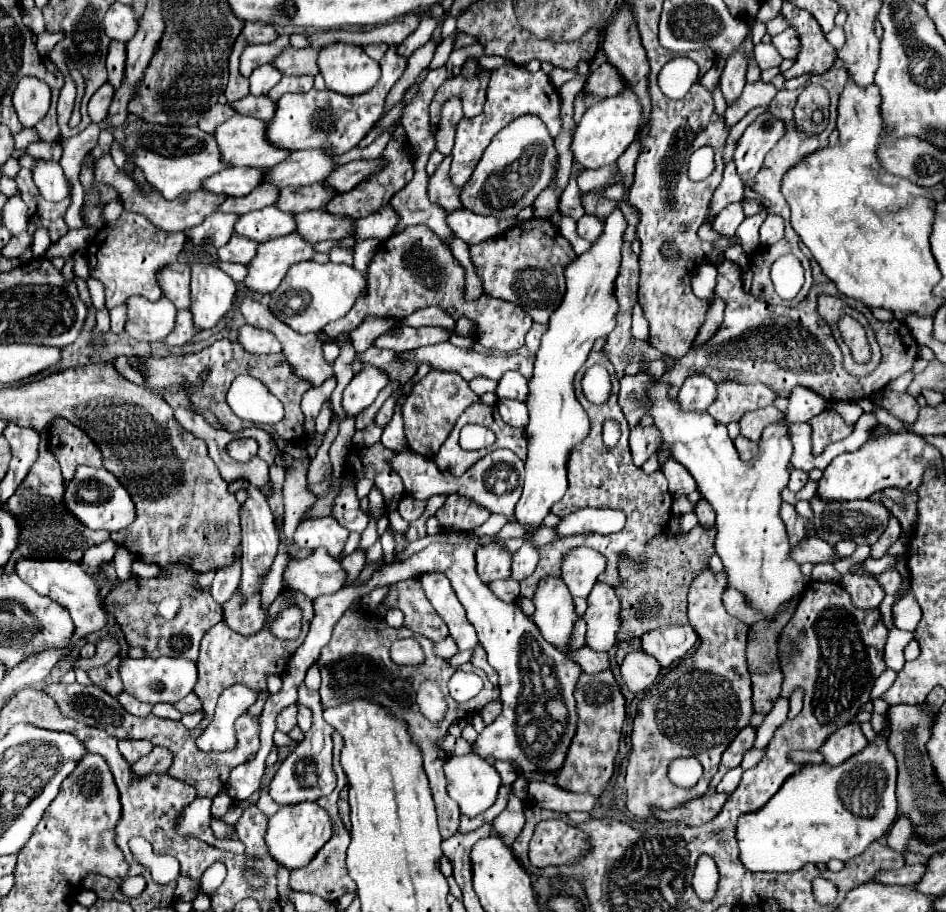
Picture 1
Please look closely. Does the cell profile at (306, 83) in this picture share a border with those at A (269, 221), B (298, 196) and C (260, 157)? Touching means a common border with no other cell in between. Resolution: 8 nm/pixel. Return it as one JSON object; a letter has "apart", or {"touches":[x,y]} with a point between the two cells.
{"A":"apart","B":"apart","C":"apart"}

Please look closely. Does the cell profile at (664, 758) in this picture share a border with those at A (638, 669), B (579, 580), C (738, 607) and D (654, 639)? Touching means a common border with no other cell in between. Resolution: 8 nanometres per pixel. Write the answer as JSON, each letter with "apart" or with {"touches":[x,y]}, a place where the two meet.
{"A":{"touches":[650,685]},"B":"apart","C":{"touches":[728,611]},"D":{"touches":[690,651]}}

